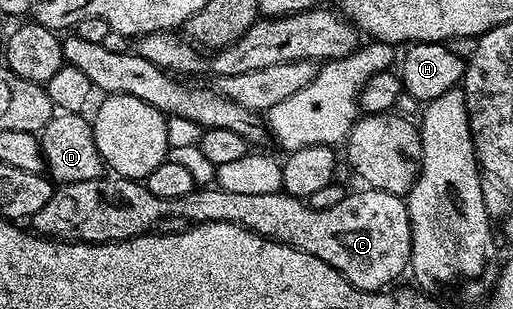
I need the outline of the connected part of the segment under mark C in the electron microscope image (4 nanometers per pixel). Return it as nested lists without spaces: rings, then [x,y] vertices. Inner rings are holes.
[[[104,177],[64,183],[52,190],[49,201],[37,209],[29,223],[44,237],[77,243],[109,243],[146,235],[158,228],[155,226],[159,219],[170,215],[184,219],[187,225],[213,221],[236,223],[266,239],[290,243],[298,251],[325,261],[325,265],[337,269],[344,284],[364,293],[379,293],[390,288],[390,283],[403,270],[408,270],[412,251],[411,222],[406,202],[393,193],[374,189],[351,191],[337,205],[318,211],[283,191],[252,197],[249,193],[225,193],[218,185],[210,186],[204,191],[196,189],[185,193],[185,197],[162,199],[153,197],[142,182],[134,179]]]

